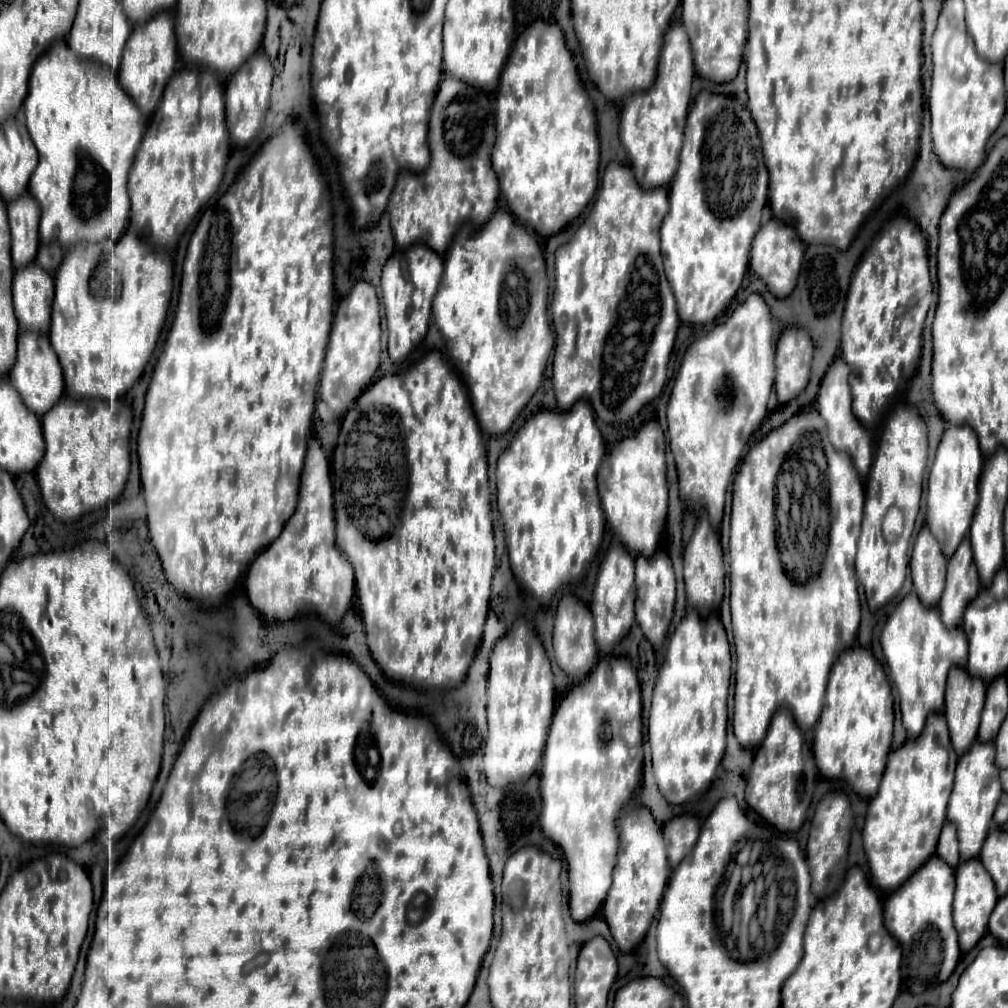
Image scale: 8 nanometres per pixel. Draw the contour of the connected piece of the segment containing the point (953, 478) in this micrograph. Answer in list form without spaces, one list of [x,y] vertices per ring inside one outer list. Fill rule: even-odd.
[[[949,425],[941,437],[935,461],[931,465],[929,481],[927,481],[927,525],[931,527],[931,531],[935,531],[935,537],[939,539],[943,553],[947,557],[955,553],[963,537],[969,533],[969,525],[977,505],[977,481],[981,475],[981,467],[983,467],[983,453],[979,451],[979,441],[975,431],[971,431],[971,427],[967,425]]]

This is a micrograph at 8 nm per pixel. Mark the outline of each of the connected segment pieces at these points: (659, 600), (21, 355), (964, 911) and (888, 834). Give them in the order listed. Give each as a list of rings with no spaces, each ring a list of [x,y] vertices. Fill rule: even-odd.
[[[657,549],[651,557],[639,553],[637,555],[637,601],[635,601],[635,613],[637,613],[637,623],[645,637],[659,647],[665,639],[667,627],[673,617],[673,607],[675,607],[675,573],[673,573],[673,563],[669,553]]]
[[[19,331],[17,339],[17,361],[11,369],[11,381],[15,383],[21,399],[27,403],[31,411],[35,411],[39,417],[47,413],[57,401],[59,395],[63,395],[63,369],[59,367],[59,359],[55,359],[55,351],[51,351],[49,335],[37,333],[37,331]]]
[[[969,859],[957,867],[957,887],[955,887],[955,901],[953,901],[953,921],[955,929],[959,933],[959,945],[963,951],[969,951],[975,947],[975,943],[985,935],[987,921],[997,903],[997,891],[995,883],[991,883],[991,877],[987,871],[983,871],[983,865],[979,859]]]
[[[931,713],[919,737],[907,739],[899,749],[891,751],[879,791],[869,799],[863,827],[863,847],[871,877],[883,891],[895,891],[935,853],[957,759],[945,713]]]

